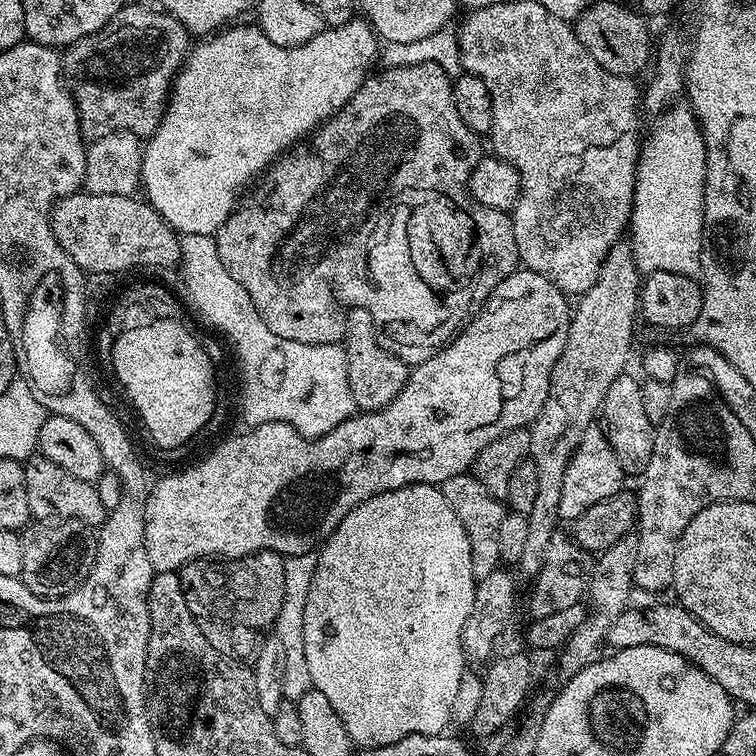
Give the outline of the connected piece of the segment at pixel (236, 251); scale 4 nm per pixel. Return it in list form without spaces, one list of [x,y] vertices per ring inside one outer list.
[[[438,64],[384,68],[378,72],[369,75],[352,101],[342,106],[342,110],[331,120],[321,124],[310,138],[297,144],[295,148],[288,149],[267,169],[263,179],[237,203],[230,218],[226,218],[224,225],[216,231],[214,239],[218,246],[218,258],[222,258],[222,266],[226,266],[226,270],[230,270],[230,274],[234,274],[236,281],[241,284],[242,290],[250,294],[254,310],[258,310],[262,322],[266,322],[266,326],[270,326],[270,330],[274,330],[278,338],[290,338],[290,342],[307,344],[326,344],[331,338],[333,343],[341,343],[350,328],[345,308],[356,308],[373,314],[376,318],[374,326],[380,347],[413,368],[428,361],[451,339],[457,327],[472,319],[487,302],[488,295],[509,274],[517,271],[518,257],[511,215],[482,206],[468,194],[470,174],[478,166],[482,155],[481,137],[470,130],[470,126],[466,126],[462,118],[458,118],[458,106],[454,106],[452,93],[453,77],[448,77],[444,73],[447,71]]]

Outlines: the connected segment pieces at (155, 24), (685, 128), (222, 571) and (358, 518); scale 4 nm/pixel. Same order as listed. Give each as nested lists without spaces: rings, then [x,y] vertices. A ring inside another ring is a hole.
[[[128,3],[121,7],[118,14],[114,14],[114,18],[110,18],[106,26],[102,26],[102,30],[82,38],[76,44],[68,45],[62,56],[62,72],[80,115],[80,131],[89,141],[111,132],[133,132],[141,138],[151,136],[162,122],[172,82],[184,64],[189,47],[189,31],[167,11],[155,12],[140,4]]]
[[[687,102],[670,105],[655,124],[652,137],[643,143],[636,166],[630,221],[634,262],[642,274],[669,272],[696,278],[700,276],[704,233],[706,146],[702,130],[692,113],[692,105]]]
[[[255,552],[242,557],[241,560],[229,560],[227,563],[220,558],[192,560],[179,569],[178,575],[182,582],[186,606],[190,606],[192,617],[199,620],[206,642],[210,642],[214,650],[236,662],[255,657],[266,637],[275,629],[278,610],[282,610],[282,594],[286,586],[283,569],[284,557],[279,556],[277,552]]]
[[[411,484],[378,494],[354,506],[354,510],[350,510],[350,514],[346,514],[346,518],[338,522],[336,529],[320,545],[316,557],[318,567],[310,582],[310,595],[306,598],[306,622],[302,626],[302,638],[306,638],[306,662],[310,665],[313,689],[326,694],[327,701],[338,712],[346,734],[357,749],[390,746],[390,742],[398,742],[398,738],[406,738],[410,734],[441,735],[449,727],[453,701],[466,671],[462,626],[466,626],[466,618],[470,610],[474,610],[477,581],[470,566],[470,538],[466,538],[466,530],[462,530],[462,522],[458,522],[458,514],[454,514],[450,502],[446,502],[439,487],[434,484]]]

